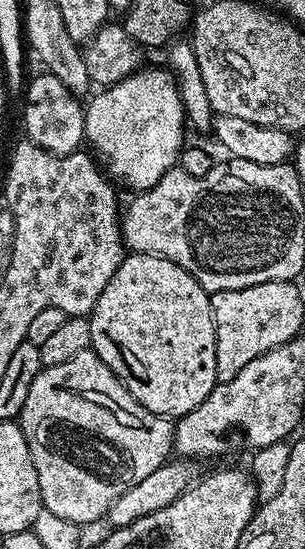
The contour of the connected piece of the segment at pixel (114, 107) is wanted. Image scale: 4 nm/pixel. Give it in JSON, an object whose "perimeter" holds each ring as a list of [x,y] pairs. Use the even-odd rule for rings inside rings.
{"perimeter":[[[143,66],[128,78],[95,91],[85,105],[85,143],[91,144],[89,147],[105,175],[115,185],[123,184],[126,188],[134,188],[135,193],[145,192],[146,189],[156,186],[156,182],[160,182],[160,178],[164,178],[168,169],[176,164],[176,81],[173,72],[162,68]]]}

